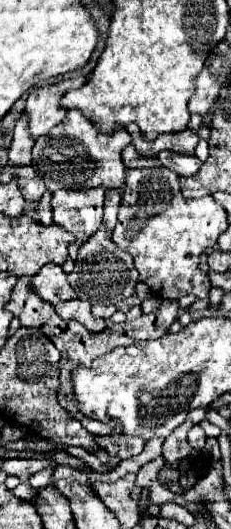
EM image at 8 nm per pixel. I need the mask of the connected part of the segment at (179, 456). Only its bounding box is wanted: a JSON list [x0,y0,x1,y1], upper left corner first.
[162,420,194,469]

